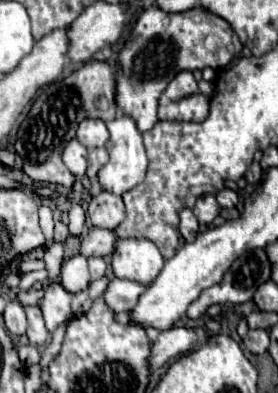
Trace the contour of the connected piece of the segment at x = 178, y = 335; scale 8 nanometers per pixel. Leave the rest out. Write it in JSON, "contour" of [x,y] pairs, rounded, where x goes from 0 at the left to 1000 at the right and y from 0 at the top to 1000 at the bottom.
{"contour":[[[612,832],[597,842],[576,842],[568,863],[547,878],[540,934],[561,939],[597,929],[612,913],[633,913],[676,898],[683,888],[698,888],[705,873],[712,873],[712,852],[705,837],[691,832]]]}

